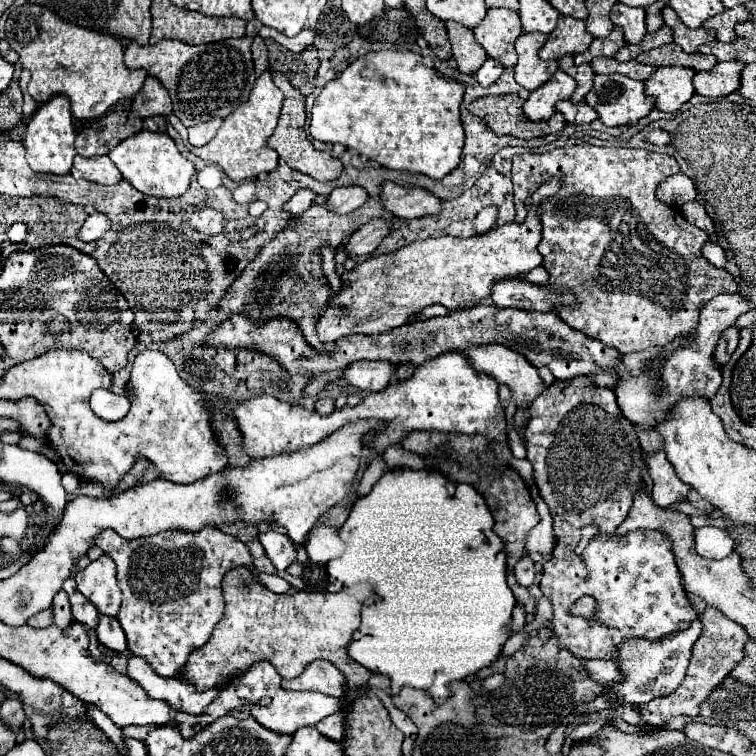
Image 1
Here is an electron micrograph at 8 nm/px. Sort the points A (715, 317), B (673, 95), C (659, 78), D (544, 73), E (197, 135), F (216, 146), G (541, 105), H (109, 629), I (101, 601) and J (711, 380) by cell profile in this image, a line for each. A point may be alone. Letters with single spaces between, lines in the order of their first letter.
A J
B C
D
E
F
G
H
I

